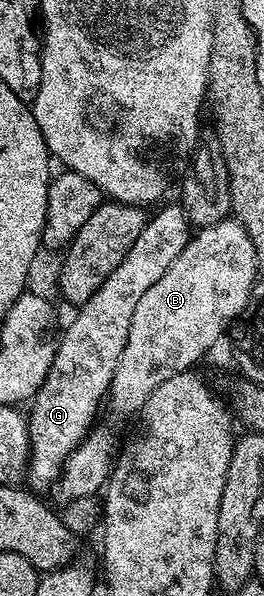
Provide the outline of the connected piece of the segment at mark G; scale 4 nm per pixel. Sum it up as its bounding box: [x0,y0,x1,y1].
[27,205,191,492]

